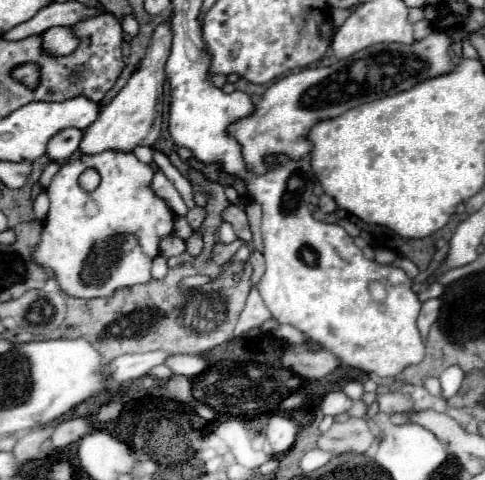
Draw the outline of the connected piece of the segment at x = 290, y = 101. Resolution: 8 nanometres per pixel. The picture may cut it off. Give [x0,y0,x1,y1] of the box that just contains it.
[228,32,452,174]

